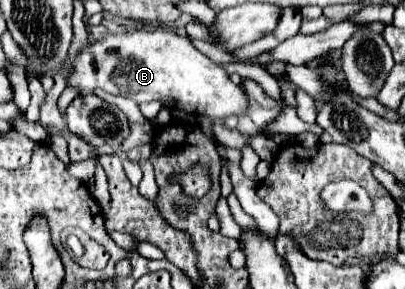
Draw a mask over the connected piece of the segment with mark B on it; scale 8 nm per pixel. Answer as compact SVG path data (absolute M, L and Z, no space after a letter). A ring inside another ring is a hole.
M137 30L127 34L105 34L103 40L97 40L91 44L89 50L83 50L75 62L73 62L73 74L67 82L67 86L79 88L83 92L93 92L97 88L135 100L137 104L157 100L165 104L167 108L179 108L187 114L203 114L211 118L227 118L227 116L243 116L249 108L249 100L245 94L243 84L231 82L225 68L209 60L205 54L201 54L189 38L179 36L175 32L167 30Z

